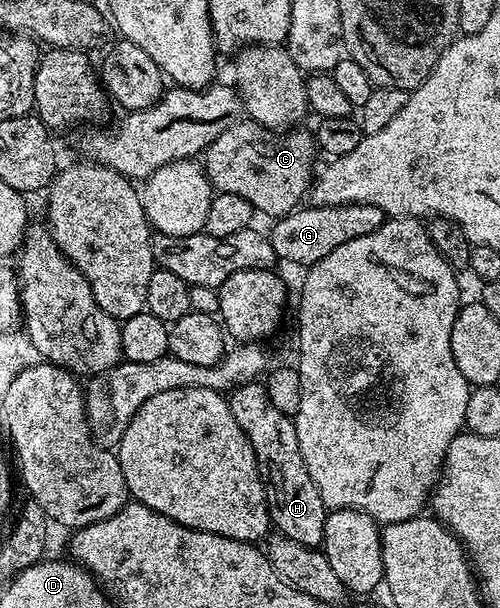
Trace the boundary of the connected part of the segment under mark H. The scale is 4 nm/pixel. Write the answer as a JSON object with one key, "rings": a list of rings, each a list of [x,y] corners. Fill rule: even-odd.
{"rings":[[[259,380],[236,386],[227,394],[227,399],[234,419],[238,419],[238,427],[242,427],[246,439],[250,439],[250,447],[254,447],[254,459],[258,463],[258,471],[268,500],[268,514],[279,536],[294,539],[294,543],[302,543],[311,549],[323,546],[326,510],[322,503],[322,495],[318,495],[318,487],[314,487],[314,479],[310,479],[310,471],[306,471],[306,463],[298,447],[295,420],[282,415],[282,411],[278,411],[278,407],[270,403],[270,395]]]}

